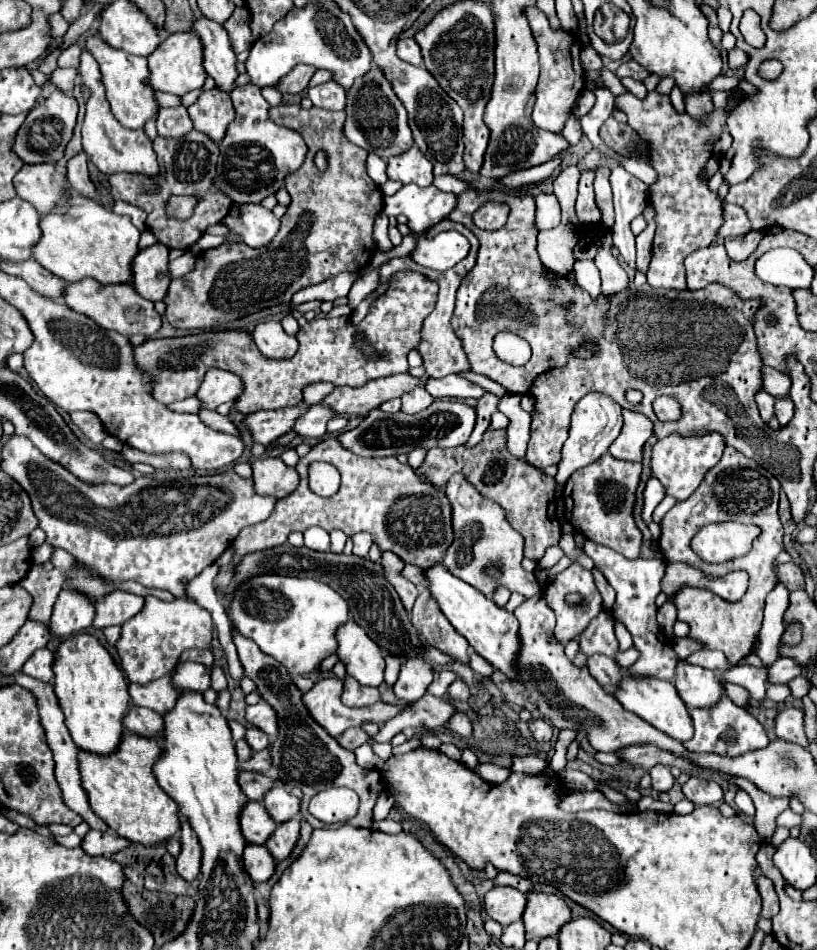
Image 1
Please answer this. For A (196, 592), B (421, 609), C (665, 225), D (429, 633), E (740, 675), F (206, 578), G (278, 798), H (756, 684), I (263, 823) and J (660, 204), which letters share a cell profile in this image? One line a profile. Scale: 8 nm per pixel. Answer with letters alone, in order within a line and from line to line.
A F
B D
C J
E H
G
I

